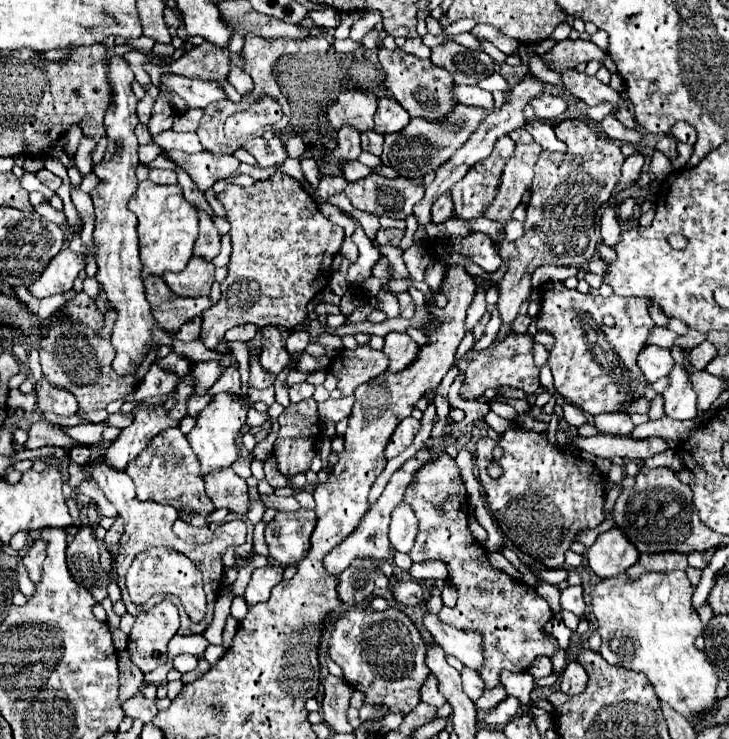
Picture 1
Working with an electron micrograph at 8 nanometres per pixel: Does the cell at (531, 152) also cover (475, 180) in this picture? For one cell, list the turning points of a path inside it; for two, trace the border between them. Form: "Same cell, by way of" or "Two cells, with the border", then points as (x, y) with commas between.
Two cells, with the border (484, 217), (486, 209), (489, 209), (493, 200), (495, 200), (504, 167), (513, 155), (516, 144)

